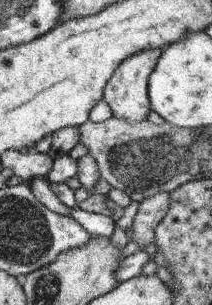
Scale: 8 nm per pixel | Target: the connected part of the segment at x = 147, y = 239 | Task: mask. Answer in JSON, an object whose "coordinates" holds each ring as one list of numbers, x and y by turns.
{"coordinates":[[160,192,140,202,133,220,132,241,142,250,153,249,156,226,164,219,169,207,170,192]]}

